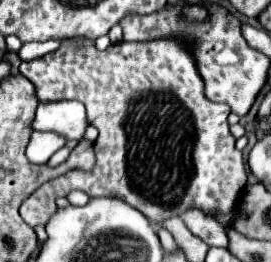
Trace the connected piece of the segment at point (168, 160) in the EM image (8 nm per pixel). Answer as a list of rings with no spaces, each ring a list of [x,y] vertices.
[[[85,40],[85,44],[63,42],[55,52],[21,62],[19,70],[35,84],[39,102],[79,100],[87,108],[87,122],[99,130],[99,136],[93,144],[97,162],[91,172],[71,170],[63,176],[57,176],[37,188],[21,204],[19,214],[29,226],[47,224],[49,216],[57,210],[55,198],[67,196],[75,188],[93,198],[119,198],[143,212],[155,224],[161,224],[161,220],[177,216],[187,208],[201,208],[211,216],[215,216],[217,210],[229,212],[239,200],[247,184],[247,170],[243,154],[235,150],[235,138],[229,132],[227,116],[231,110],[227,104],[215,104],[205,98],[203,80],[197,74],[195,60],[179,40],[117,42],[107,50],[97,50],[95,42],[91,40]]]

